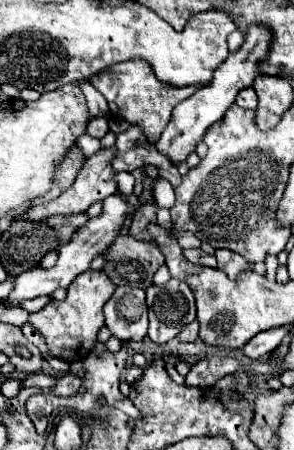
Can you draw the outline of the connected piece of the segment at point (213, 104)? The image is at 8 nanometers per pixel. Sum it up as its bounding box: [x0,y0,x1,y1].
[156,26,270,164]

